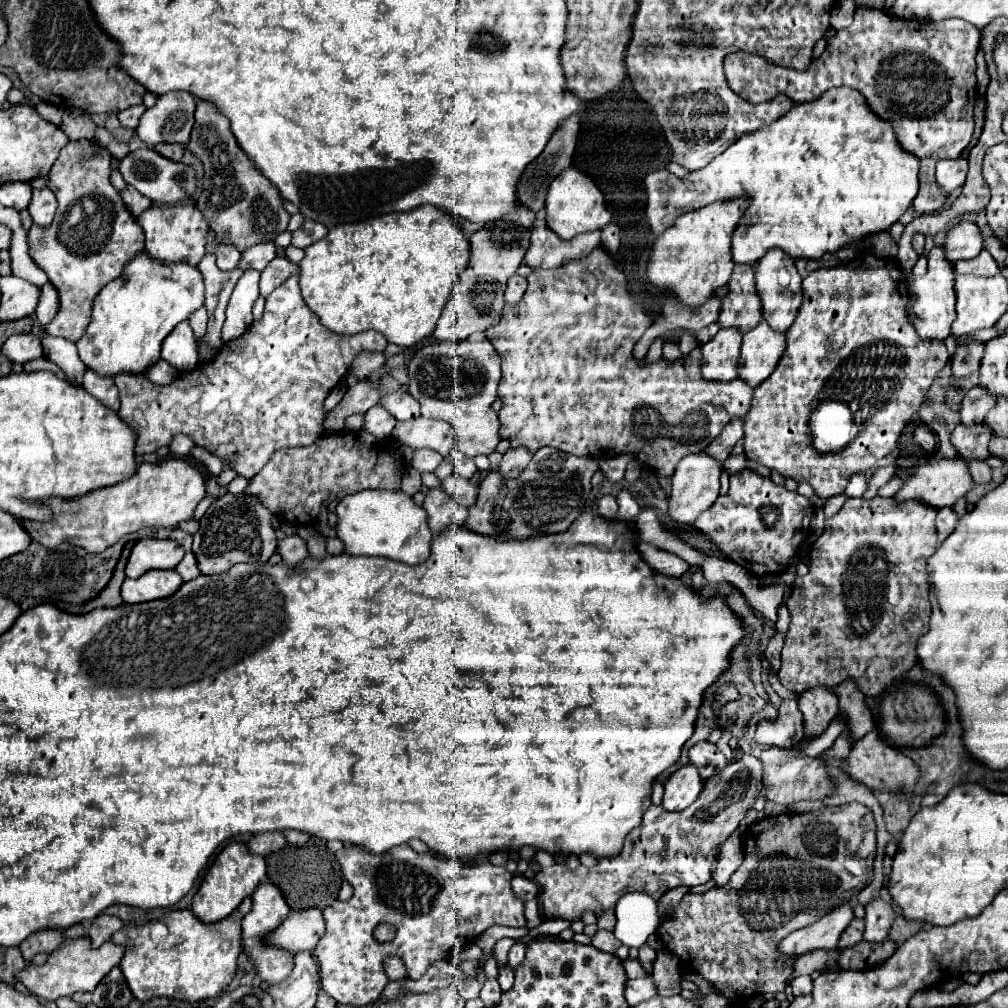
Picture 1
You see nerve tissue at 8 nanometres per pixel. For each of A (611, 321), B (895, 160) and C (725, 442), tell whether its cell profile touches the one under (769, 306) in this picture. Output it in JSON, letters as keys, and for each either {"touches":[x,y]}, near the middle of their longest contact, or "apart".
{"A":"apart","B":{"touches":[774,248]},"C":"apart"}

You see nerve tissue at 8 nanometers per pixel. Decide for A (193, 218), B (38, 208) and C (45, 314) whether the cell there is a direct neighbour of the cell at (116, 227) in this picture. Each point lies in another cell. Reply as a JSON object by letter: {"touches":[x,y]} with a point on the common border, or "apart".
{"A":{"touches":[143,232]},"B":{"touches":[55,211]},"C":{"touches":[58,301]}}

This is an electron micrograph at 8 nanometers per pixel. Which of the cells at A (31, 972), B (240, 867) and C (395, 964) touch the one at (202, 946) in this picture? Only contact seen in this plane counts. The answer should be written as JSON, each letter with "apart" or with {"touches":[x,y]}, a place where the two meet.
{"A":{"touches":[123,950]},"B":{"touches":[218,920]},"C":"apart"}

